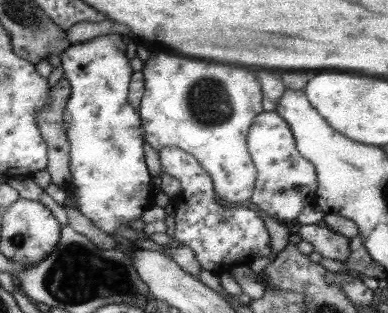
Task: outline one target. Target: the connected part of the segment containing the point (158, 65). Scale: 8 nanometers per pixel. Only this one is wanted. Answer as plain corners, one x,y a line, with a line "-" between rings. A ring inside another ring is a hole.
150,55
144,61
144,95
140,101
140,123
144,125
144,139
158,153
162,147
178,147
188,155
196,157
202,169
216,181
216,195
228,203
250,201
252,187
256,187
258,169
248,153
248,131
252,119
264,111
262,107
262,87
254,73
248,73
238,67
212,65
204,61
192,61
186,57
170,55

